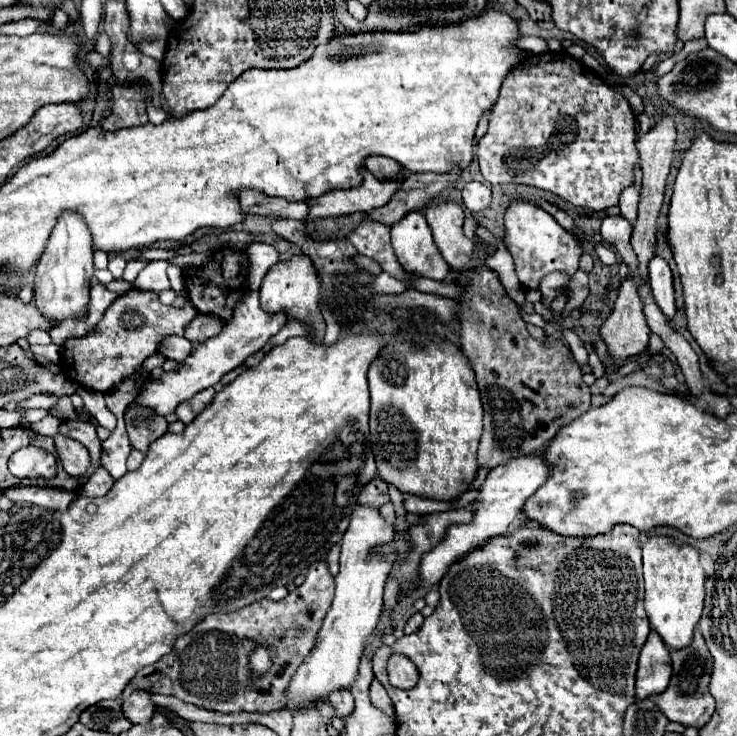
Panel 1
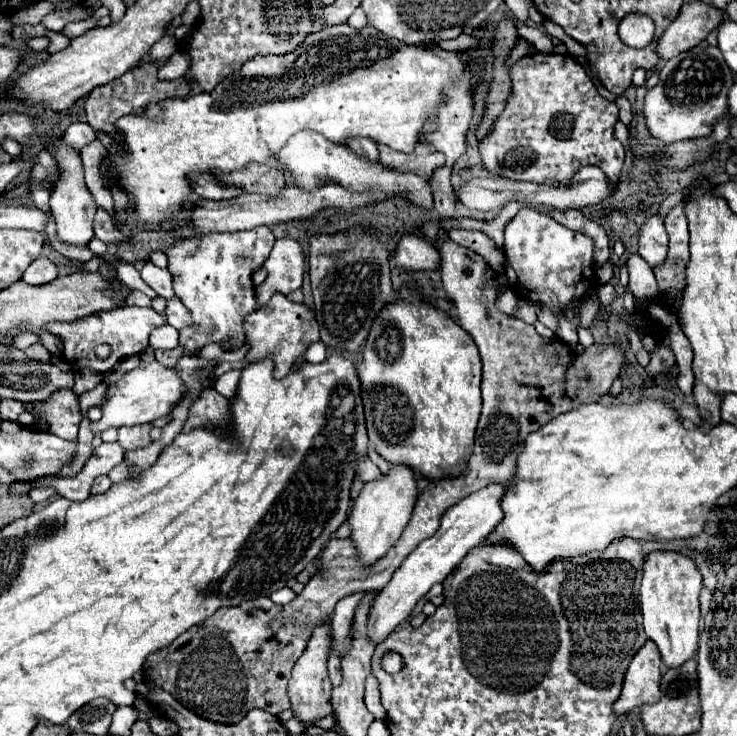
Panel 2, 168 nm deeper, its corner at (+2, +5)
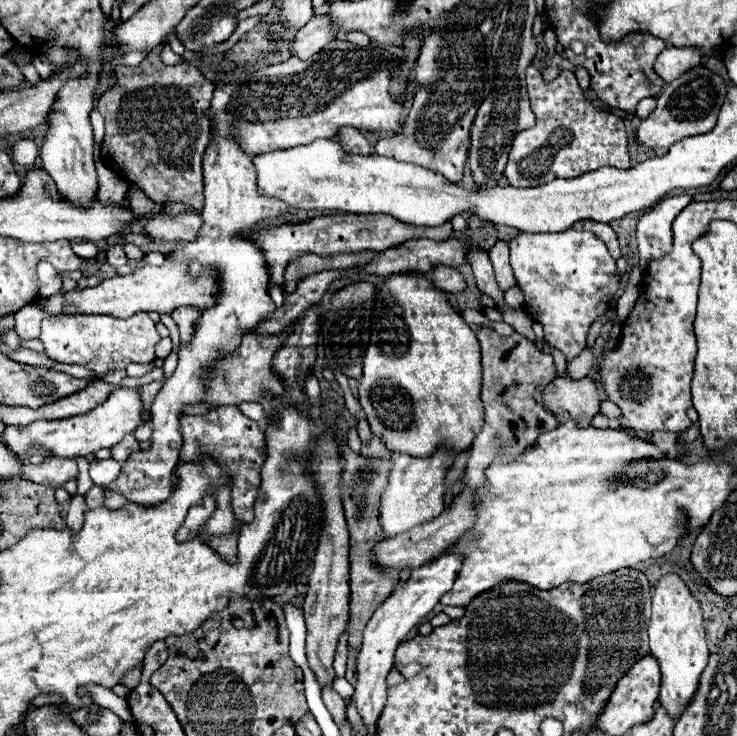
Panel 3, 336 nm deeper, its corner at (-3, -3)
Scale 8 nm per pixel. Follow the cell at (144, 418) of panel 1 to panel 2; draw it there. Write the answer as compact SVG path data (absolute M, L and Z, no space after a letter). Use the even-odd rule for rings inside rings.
M140 424L140 426L132 426L132 428L118 428L118 444L124 450L148 446L152 442L150 440L150 430L152 430L152 424Z

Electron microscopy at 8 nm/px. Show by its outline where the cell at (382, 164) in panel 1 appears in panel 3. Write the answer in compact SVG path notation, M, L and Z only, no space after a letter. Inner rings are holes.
M343 128L343 132L339 132L339 136L335 136L335 140L349 154L371 154L371 142L357 128Z

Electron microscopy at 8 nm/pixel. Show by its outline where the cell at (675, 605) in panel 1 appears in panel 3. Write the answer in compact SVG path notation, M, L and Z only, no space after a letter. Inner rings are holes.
M665 574L653 588L653 614L649 622L649 644L651 654L661 666L661 696L659 702L665 706L669 716L677 718L683 708L691 702L699 676L707 666L709 648L705 642L701 606L677 574Z

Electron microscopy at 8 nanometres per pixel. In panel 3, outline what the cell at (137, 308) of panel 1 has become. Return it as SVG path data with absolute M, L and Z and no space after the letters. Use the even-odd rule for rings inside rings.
M139 312L127 320L113 318L113 316L47 316L41 322L41 336L39 340L45 344L45 354L55 362L65 364L79 364L97 374L97 378L103 378L107 372L125 368L131 362L153 362L155 360L155 346L161 340L161 336L155 330L155 322L147 316L147 312Z

